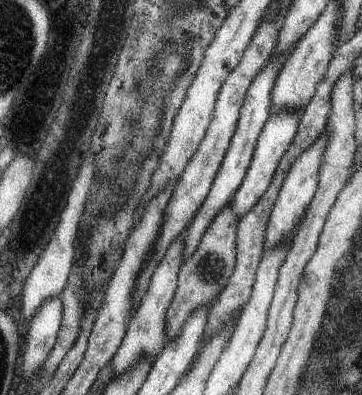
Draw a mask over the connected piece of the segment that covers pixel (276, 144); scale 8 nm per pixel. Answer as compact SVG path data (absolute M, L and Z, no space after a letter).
M286 109L286 113L270 114L269 121L265 125L264 131L261 132L260 139L257 140L256 151L253 153L248 175L242 180L241 187L229 202L230 205L233 205L234 211L239 218L245 216L250 209L256 207L258 200L268 191L269 185L280 167L281 160L284 159L289 145L293 143L293 139L298 133L300 121L301 113L298 113L298 109L296 111Z

